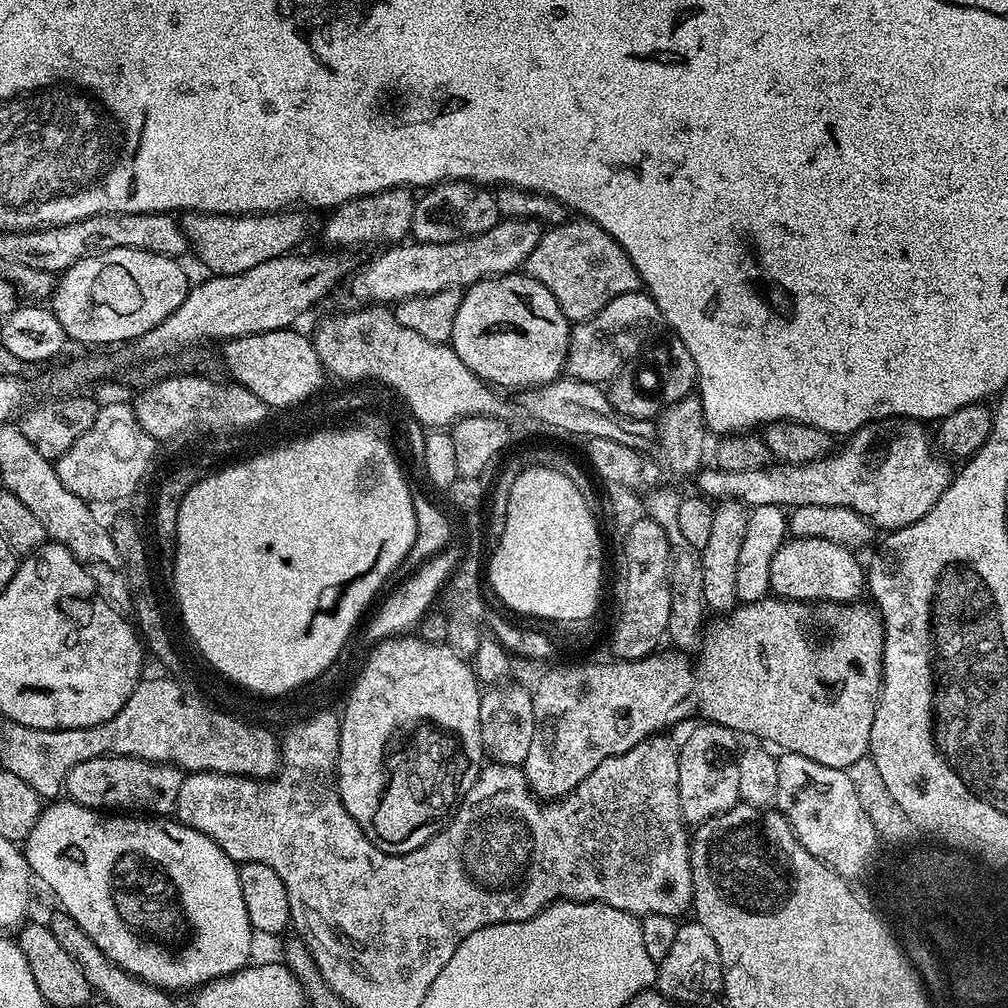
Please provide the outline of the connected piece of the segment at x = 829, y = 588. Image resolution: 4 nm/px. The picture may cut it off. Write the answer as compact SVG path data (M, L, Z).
M822 538L785 539L770 562L770 589L785 600L833 600L836 604L855 601L866 588L866 572L849 547Z

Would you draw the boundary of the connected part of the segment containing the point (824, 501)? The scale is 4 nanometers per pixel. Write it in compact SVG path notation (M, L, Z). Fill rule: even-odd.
M891 416L885 420L871 420L857 432L851 433L843 441L844 444L835 449L831 456L824 456L809 464L777 463L775 466L751 468L741 472L722 470L715 466L708 466L695 477L696 484L705 497L713 501L739 500L741 504L752 510L768 508L778 504L791 510L803 504L814 506L842 506L854 510L865 520L871 522L877 529L895 530L905 528L918 522L929 510L936 505L938 498L952 483L953 469L948 469L949 461L939 455L932 456L934 440L928 437L923 423L911 420L909 416Z

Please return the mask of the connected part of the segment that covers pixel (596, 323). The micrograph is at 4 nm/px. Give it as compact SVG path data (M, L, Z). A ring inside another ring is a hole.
M641 290L630 294L618 294L598 314L588 320L571 325L568 334L568 353L564 359L564 372L571 379L587 384L607 385L625 371L624 363L632 360L640 352L640 347L648 340L652 327L661 323L662 317L654 298Z

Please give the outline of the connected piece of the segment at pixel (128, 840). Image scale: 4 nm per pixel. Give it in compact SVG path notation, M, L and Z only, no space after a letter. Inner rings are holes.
M67 798L57 799L55 802L41 811L39 818L34 822L34 826L30 830L28 839L23 841L22 851L24 856L28 860L28 867L32 869L32 875L37 881L44 883L50 891L56 895L56 900L63 911L70 914L70 918L74 918L74 922L78 922L78 926L82 926L82 930L88 935L90 939L94 942L94 946L98 946L98 950L102 950L102 954L106 954L106 958L110 958L119 968L126 970L130 975L136 977L137 980L144 981L145 984L153 984L155 988L161 990L173 990L172 988L189 988L189 990L195 990L203 984L208 984L212 980L218 979L219 976L229 976L231 972L238 971L239 968L245 967L253 959L252 956L252 936L254 937L254 929L250 918L246 914L246 902L242 902L242 886L238 882L238 874L240 869L238 867L237 861L231 860L222 849L217 846L217 844L212 841L206 834L202 834L198 830L194 830L190 826L181 824L179 820L175 818L137 818L132 814L105 814L103 811L87 808L81 804L75 804L73 800Z

